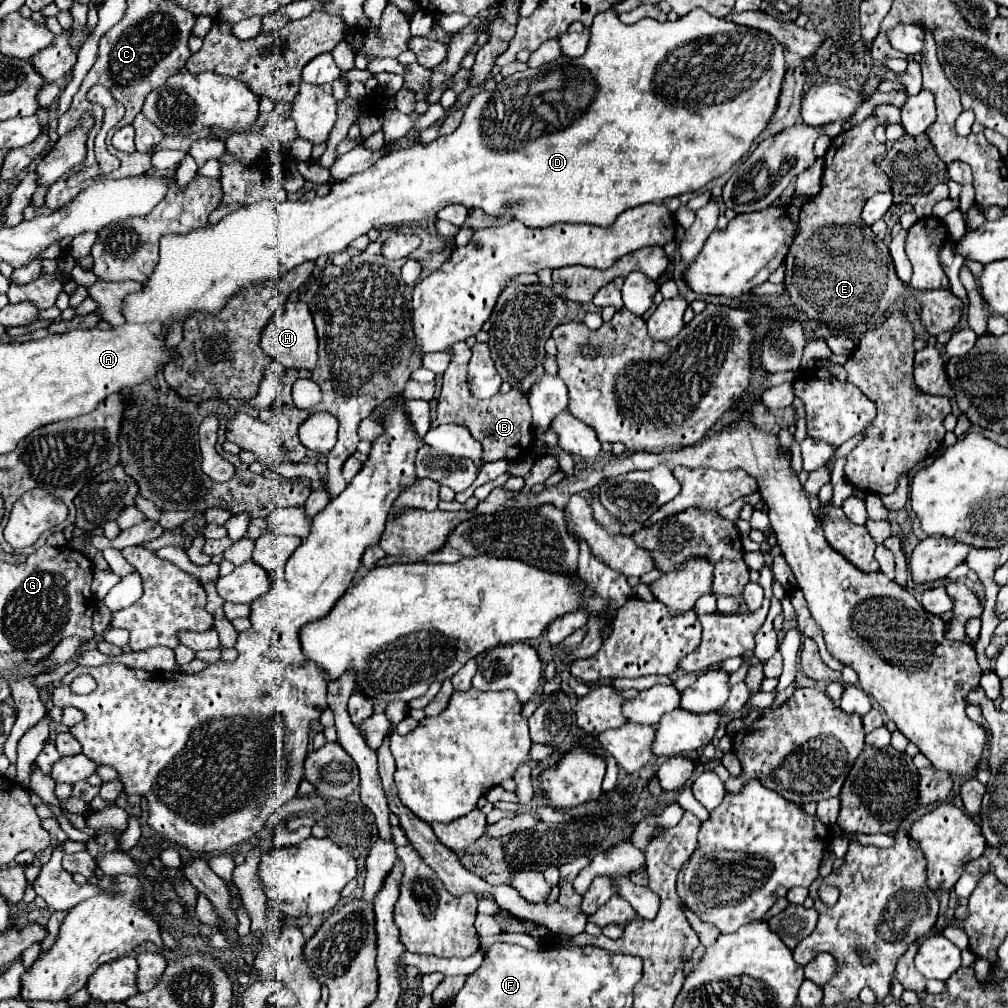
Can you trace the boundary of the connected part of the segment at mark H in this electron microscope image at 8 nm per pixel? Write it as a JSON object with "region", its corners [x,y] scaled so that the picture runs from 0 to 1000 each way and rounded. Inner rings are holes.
{"region":[[[285,299],[281,313],[271,313],[267,322],[261,326],[257,344],[273,358],[277,358],[283,364],[295,364],[295,366],[311,366],[314,358],[314,330],[311,322],[311,314],[303,301],[299,299]]]}

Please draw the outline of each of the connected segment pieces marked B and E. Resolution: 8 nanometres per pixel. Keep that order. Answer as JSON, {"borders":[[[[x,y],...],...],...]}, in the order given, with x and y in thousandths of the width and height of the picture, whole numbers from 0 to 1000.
{"borders":[[[[455,338],[455,342],[449,342],[449,356],[445,360],[445,366],[439,372],[439,386],[434,400],[434,420],[451,420],[465,426],[467,434],[473,436],[479,441],[477,457],[511,457],[521,453],[529,443],[529,428],[527,428],[527,406],[523,400],[523,392],[515,384],[507,384],[503,392],[493,390],[487,396],[473,396],[467,392],[465,380],[463,380],[463,362],[467,356],[467,346],[461,338]]],[[[860,116],[852,124],[844,126],[842,130],[836,130],[832,136],[824,140],[824,146],[818,152],[818,170],[814,180],[814,191],[809,195],[809,199],[803,199],[795,207],[795,229],[789,235],[789,241],[785,243],[785,249],[781,251],[781,269],[779,269],[779,287],[789,301],[789,305],[799,311],[805,318],[816,320],[824,326],[830,326],[840,332],[856,332],[860,326],[866,326],[884,305],[888,305],[888,299],[898,293],[900,289],[906,289],[902,283],[894,281],[894,277],[888,273],[886,257],[882,253],[882,247],[878,239],[874,239],[870,233],[866,233],[864,225],[854,221],[854,205],[858,197],[872,189],[882,189],[884,180],[878,170],[868,162],[870,156],[870,144],[872,140],[866,136],[866,128],[873,124],[870,116]]]]}

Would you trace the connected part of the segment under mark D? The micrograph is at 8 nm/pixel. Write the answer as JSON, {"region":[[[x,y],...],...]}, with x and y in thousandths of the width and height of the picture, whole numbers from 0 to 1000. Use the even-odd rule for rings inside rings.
{"region":[[[689,9],[689,13],[676,17],[672,21],[662,21],[662,23],[654,23],[654,21],[634,21],[630,25],[618,25],[612,17],[610,11],[602,11],[602,13],[594,13],[586,25],[586,39],[582,45],[580,55],[566,59],[566,57],[555,57],[551,61],[547,61],[545,64],[537,66],[537,68],[525,68],[521,72],[513,72],[505,78],[499,78],[499,82],[493,84],[493,88],[487,92],[479,88],[472,93],[467,102],[463,104],[459,118],[455,122],[455,126],[439,138],[428,140],[424,144],[412,142],[408,146],[402,148],[390,148],[384,156],[378,156],[374,162],[370,162],[364,170],[348,174],[340,180],[332,180],[328,184],[328,189],[322,195],[313,195],[309,199],[299,199],[299,197],[285,197],[281,201],[275,199],[257,199],[251,203],[245,203],[233,211],[223,213],[219,219],[215,221],[205,221],[199,227],[182,231],[182,233],[164,233],[160,235],[160,255],[158,261],[152,269],[152,273],[146,277],[146,281],[142,281],[142,287],[138,291],[126,293],[120,301],[120,309],[124,313],[126,320],[150,320],[150,318],[158,318],[162,322],[162,328],[156,334],[166,334],[168,326],[174,318],[184,320],[186,314],[189,314],[191,311],[207,311],[207,313],[215,313],[229,295],[233,295],[237,289],[241,289],[247,283],[253,281],[263,281],[267,277],[277,277],[279,273],[283,273],[285,269],[289,269],[291,265],[305,261],[305,259],[313,259],[318,253],[330,253],[336,249],[342,249],[346,245],[348,239],[352,239],[356,233],[362,233],[366,227],[376,227],[380,223],[402,223],[402,221],[416,221],[424,215],[432,215],[441,203],[447,201],[455,201],[459,205],[475,205],[479,207],[483,213],[501,213],[505,211],[509,217],[517,219],[519,223],[527,225],[527,227],[537,227],[549,221],[584,221],[584,223],[594,223],[594,225],[604,225],[610,221],[610,217],[632,203],[638,201],[656,201],[664,195],[674,195],[678,191],[689,191],[693,188],[697,188],[703,180],[707,180],[709,176],[717,174],[719,170],[723,170],[731,160],[735,160],[745,142],[749,140],[749,136],[763,124],[767,110],[771,108],[771,98],[775,92],[775,82],[779,76],[779,59],[777,59],[777,45],[773,41],[769,41],[763,33],[753,33],[751,29],[741,29],[737,25],[725,23],[725,21],[713,21],[711,17],[705,17],[701,11],[697,9]],[[545,72],[553,72],[555,76],[559,76],[559,82],[553,86],[553,90],[541,90],[541,92],[531,92],[529,88],[525,88],[523,92],[519,92],[517,96],[509,96],[509,90],[537,80],[539,76],[543,76]]]}

